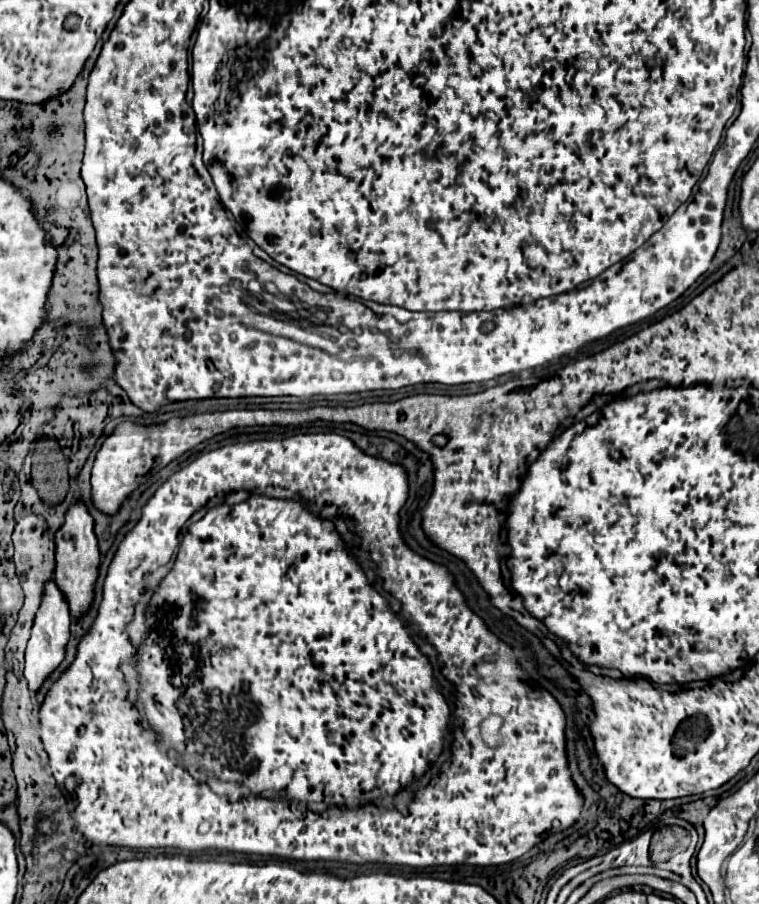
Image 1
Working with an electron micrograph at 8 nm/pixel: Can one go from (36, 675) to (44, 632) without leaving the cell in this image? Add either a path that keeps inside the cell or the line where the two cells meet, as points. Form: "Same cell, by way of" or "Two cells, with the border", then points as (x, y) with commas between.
Same cell, by way of (36, 654)

